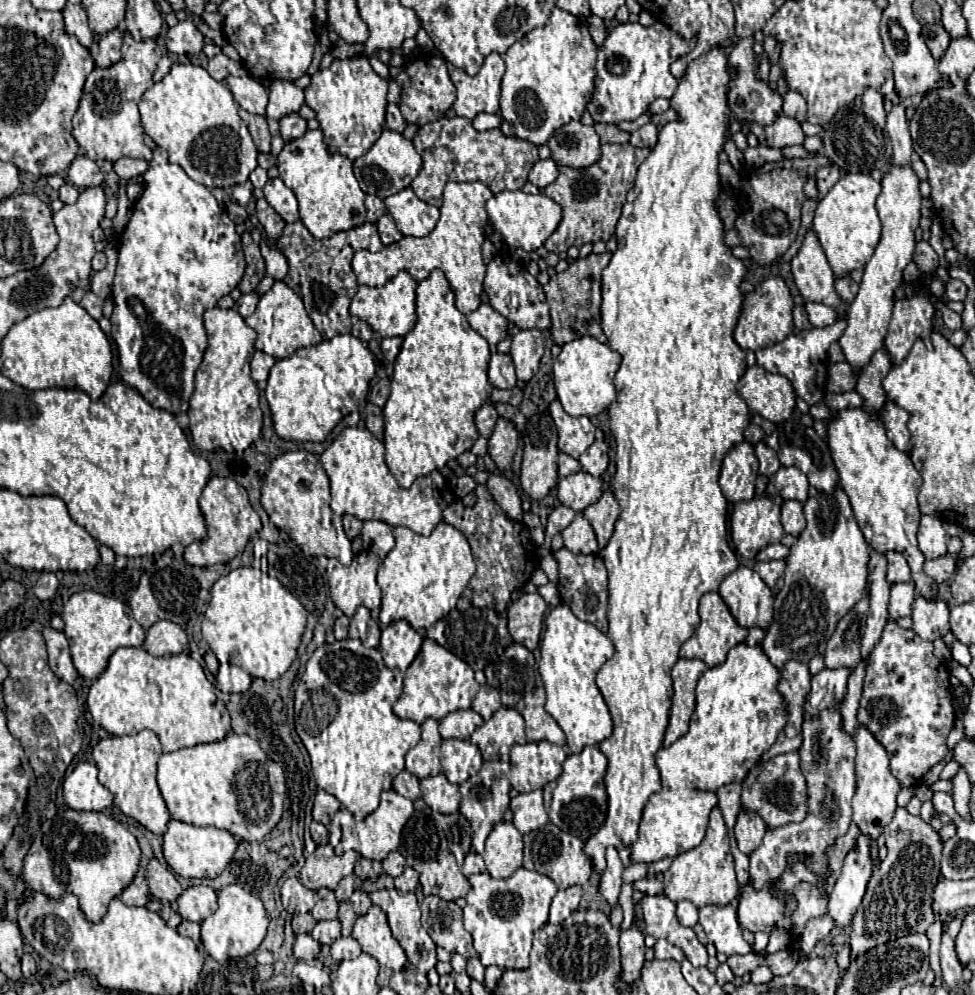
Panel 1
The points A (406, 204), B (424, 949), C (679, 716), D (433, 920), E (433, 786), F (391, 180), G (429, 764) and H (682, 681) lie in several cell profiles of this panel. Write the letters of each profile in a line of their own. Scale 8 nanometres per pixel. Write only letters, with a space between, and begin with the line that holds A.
A
B
C H
D
E
F
G

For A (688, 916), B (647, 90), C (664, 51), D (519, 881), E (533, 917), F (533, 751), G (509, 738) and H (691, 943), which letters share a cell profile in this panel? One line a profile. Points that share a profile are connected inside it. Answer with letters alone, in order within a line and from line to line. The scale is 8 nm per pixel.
A
B C
D E
F
G
H

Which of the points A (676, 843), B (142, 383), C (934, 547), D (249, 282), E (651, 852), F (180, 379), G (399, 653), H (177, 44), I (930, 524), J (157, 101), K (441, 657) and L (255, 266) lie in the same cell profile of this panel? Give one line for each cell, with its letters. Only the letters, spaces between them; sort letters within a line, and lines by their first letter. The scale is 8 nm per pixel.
A E
B F
C I
D L
G
H
J
K

